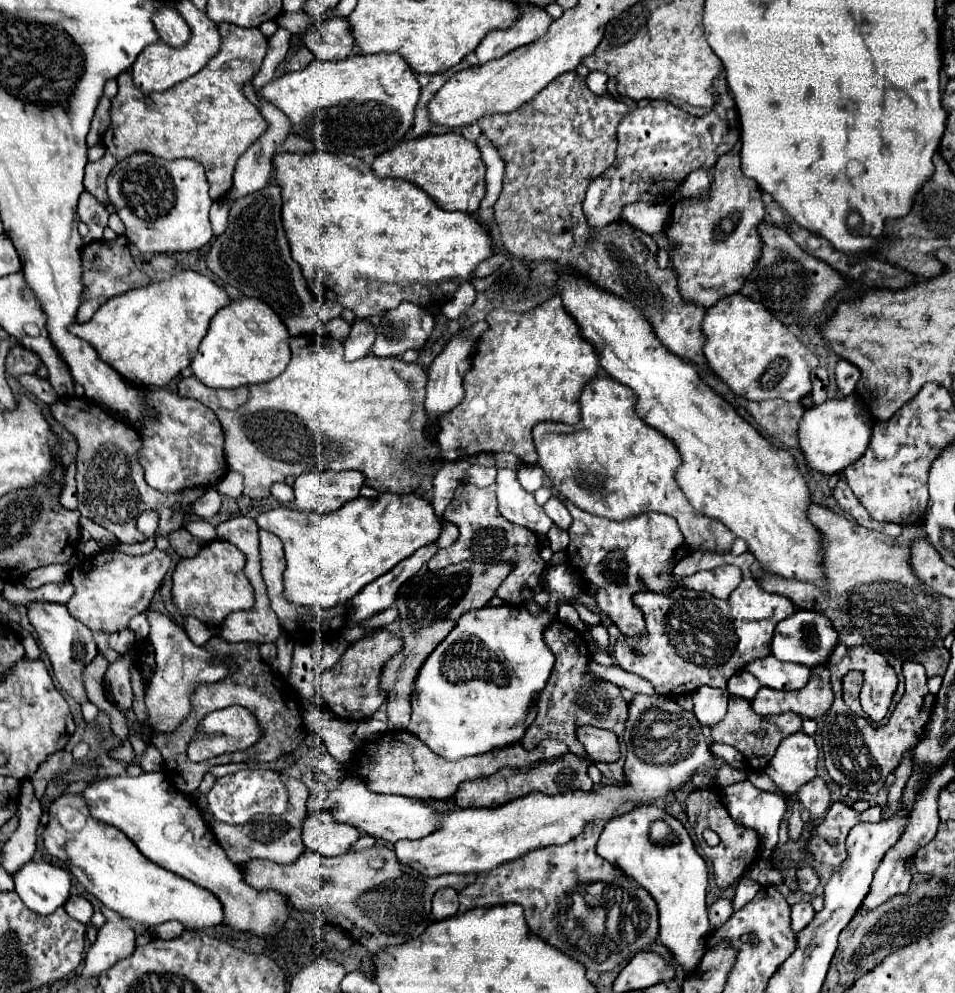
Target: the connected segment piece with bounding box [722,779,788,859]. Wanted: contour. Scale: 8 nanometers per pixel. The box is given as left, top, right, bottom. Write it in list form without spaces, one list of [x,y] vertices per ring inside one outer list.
[[[746,779],[746,781],[740,781],[740,783],[736,783],[736,785],[724,787],[724,789],[722,789],[722,801],[724,801],[728,813],[732,813],[732,819],[734,819],[734,821],[740,821],[742,825],[748,825],[748,827],[752,827],[752,829],[756,829],[756,831],[760,833],[760,841],[762,841],[762,845],[764,845],[764,851],[762,851],[760,855],[762,855],[764,859],[770,859],[770,857],[772,857],[772,847],[778,843],[780,823],[782,823],[784,813],[786,813],[786,809],[788,809],[784,795],[758,789],[758,787],[754,787],[754,785]]]

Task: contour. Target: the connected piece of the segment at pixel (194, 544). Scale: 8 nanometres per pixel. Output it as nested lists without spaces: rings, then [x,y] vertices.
[[[178,529],[178,531],[172,531],[168,535],[168,541],[170,541],[170,547],[180,555],[180,557],[196,557],[196,553],[200,551],[202,547],[202,541],[194,535],[190,535],[186,529]]]

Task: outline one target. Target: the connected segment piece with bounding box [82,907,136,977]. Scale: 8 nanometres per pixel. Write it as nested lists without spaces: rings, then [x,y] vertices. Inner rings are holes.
[[[106,907],[102,909],[102,915],[106,917],[106,923],[98,929],[98,939],[86,953],[84,977],[98,977],[116,961],[130,957],[136,949],[136,933],[128,921]]]

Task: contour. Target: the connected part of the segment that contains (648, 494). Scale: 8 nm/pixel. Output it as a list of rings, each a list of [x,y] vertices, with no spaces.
[[[592,377],[580,395],[582,417],[578,425],[544,421],[534,427],[538,465],[552,479],[560,497],[592,515],[620,521],[648,511],[666,513],[676,519],[686,545],[692,545],[692,549],[728,551],[734,535],[720,521],[700,517],[692,511],[674,481],[676,465],[680,465],[678,449],[636,415],[634,403],[628,387],[610,377]]]

